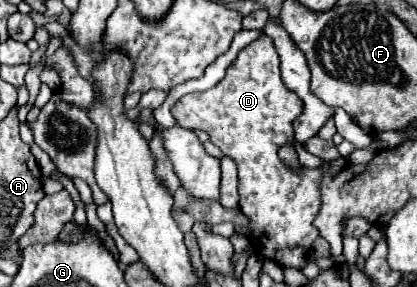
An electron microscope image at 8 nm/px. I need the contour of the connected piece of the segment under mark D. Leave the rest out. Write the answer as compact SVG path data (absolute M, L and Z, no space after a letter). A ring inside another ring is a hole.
M262 34L242 48L234 64L226 70L226 76L214 88L188 94L174 108L174 118L180 126L208 132L212 144L234 160L240 182L240 210L250 222L248 228L254 236L256 252L284 268L296 270L304 268L308 250L318 238L312 222L322 202L322 170L292 170L278 156L278 148L294 142L292 122L302 114L302 106L302 100L282 84L280 58L274 42Z

